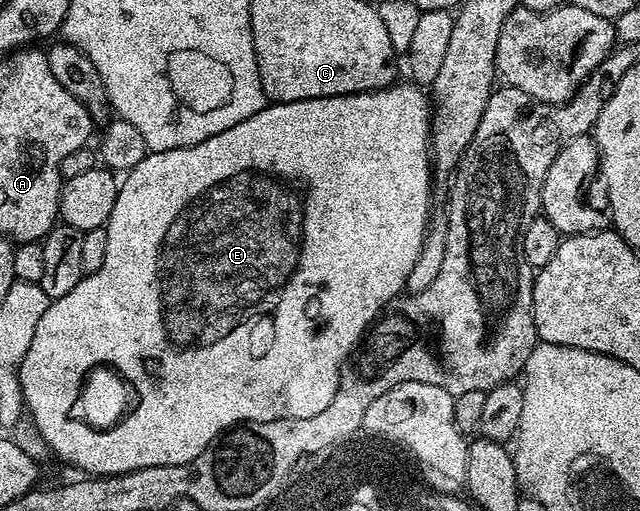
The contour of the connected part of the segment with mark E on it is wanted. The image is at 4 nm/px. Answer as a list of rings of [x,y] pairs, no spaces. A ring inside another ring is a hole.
[[[407,81],[408,83],[401,82],[385,86],[382,90],[370,90],[364,94],[342,94],[328,98],[310,98],[296,102],[268,104],[261,112],[249,116],[249,120],[241,120],[241,124],[233,124],[233,128],[225,128],[225,132],[217,132],[217,136],[209,136],[209,140],[201,140],[201,144],[193,144],[189,148],[177,148],[169,152],[157,152],[156,154],[149,152],[139,164],[126,171],[124,178],[127,179],[122,179],[119,182],[117,200],[113,204],[113,212],[105,227],[107,232],[105,264],[101,264],[101,268],[97,268],[97,272],[84,274],[77,284],[77,288],[73,288],[73,292],[65,292],[65,296],[48,301],[45,316],[41,316],[41,321],[37,324],[33,344],[29,344],[29,352],[25,352],[25,360],[19,369],[19,383],[26,413],[30,417],[31,414],[35,417],[36,432],[43,437],[44,444],[61,461],[72,462],[77,469],[83,470],[79,472],[87,476],[124,474],[141,468],[189,464],[189,460],[197,460],[197,456],[201,456],[201,452],[205,452],[207,446],[211,445],[223,431],[229,430],[233,426],[245,422],[268,422],[282,418],[308,418],[317,416],[317,412],[325,412],[325,408],[329,408],[329,400],[333,400],[333,396],[339,390],[339,375],[345,363],[352,357],[353,351],[360,345],[361,339],[368,333],[372,323],[380,317],[384,307],[404,293],[409,280],[409,272],[413,272],[413,264],[417,264],[417,256],[421,256],[421,244],[425,240],[425,232],[433,213],[433,207],[431,207],[433,171],[429,153],[433,106],[428,95],[418,85],[412,84],[410,81]]]

